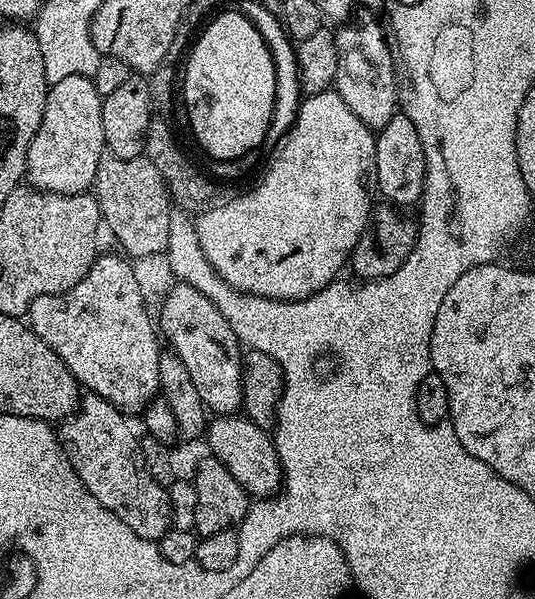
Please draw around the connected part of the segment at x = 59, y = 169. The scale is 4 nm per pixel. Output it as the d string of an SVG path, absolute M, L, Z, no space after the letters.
M68 75L68 79L60 79L60 83L49 86L44 115L26 156L25 180L33 188L46 189L50 193L85 193L93 186L96 167L100 167L100 159L106 149L102 99L93 80L84 75Z

